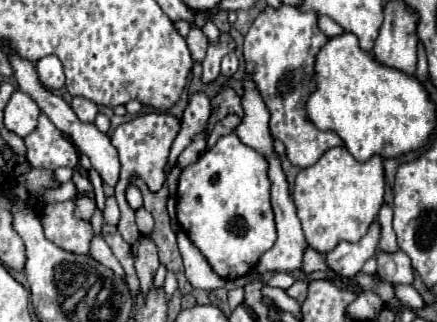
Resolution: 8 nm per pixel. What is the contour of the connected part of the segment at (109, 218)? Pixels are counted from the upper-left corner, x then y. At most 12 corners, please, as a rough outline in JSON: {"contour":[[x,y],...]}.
{"contour":[[106,197],[104,221],[118,225],[120,209],[116,197]]}

